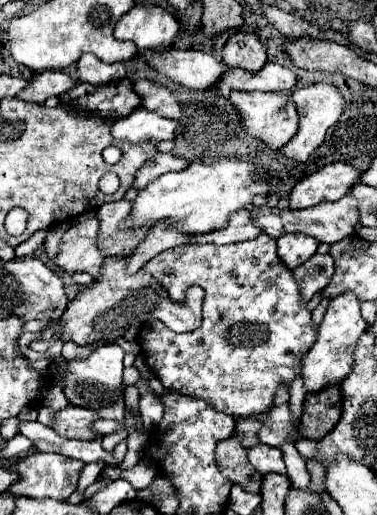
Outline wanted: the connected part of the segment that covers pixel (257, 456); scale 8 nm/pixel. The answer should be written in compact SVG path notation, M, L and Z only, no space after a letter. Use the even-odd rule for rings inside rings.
M257 445L257 447L249 449L249 461L263 475L267 475L267 473L281 473L281 475L285 475L287 473L281 449L277 449L277 447Z

